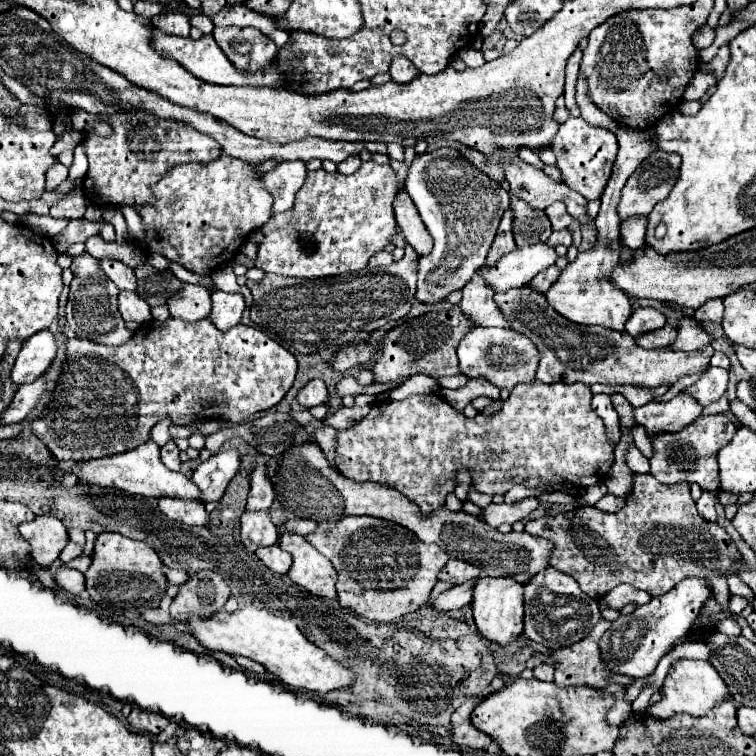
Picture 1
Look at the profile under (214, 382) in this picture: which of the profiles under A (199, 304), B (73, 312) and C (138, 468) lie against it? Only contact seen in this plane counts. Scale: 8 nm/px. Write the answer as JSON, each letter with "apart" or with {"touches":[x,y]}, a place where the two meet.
{"A":{"touches":[186,320]},"B":{"touches":[103,343]},"C":{"touches":[105,456]}}

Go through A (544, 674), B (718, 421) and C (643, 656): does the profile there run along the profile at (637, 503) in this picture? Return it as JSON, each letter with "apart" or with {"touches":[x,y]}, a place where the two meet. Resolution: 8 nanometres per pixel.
{"A":"apart","B":{"touches":[665,483]},"C":{"touches":[678,582]}}

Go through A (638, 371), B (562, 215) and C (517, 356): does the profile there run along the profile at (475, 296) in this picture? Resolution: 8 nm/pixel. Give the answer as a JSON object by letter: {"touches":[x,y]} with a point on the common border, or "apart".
{"A":{"touches":[500,310]},"B":"apart","C":{"touches":[490,326]}}

